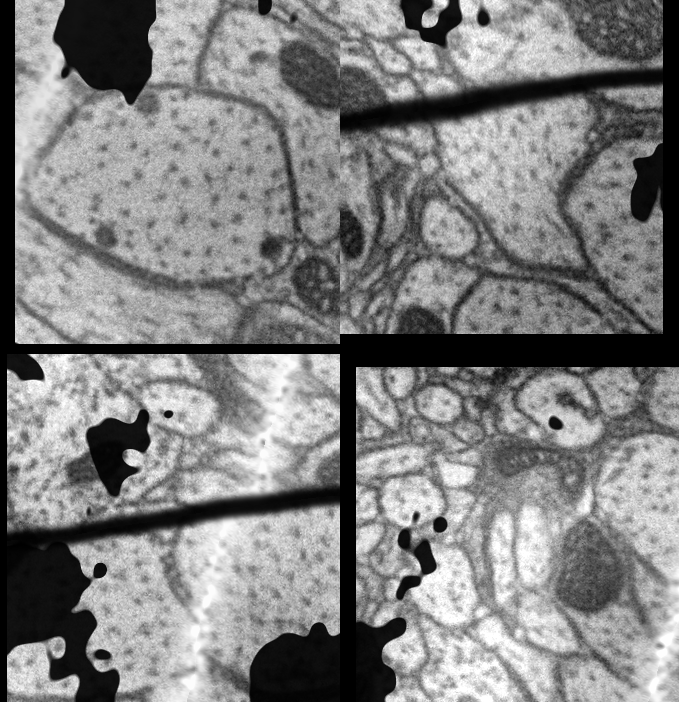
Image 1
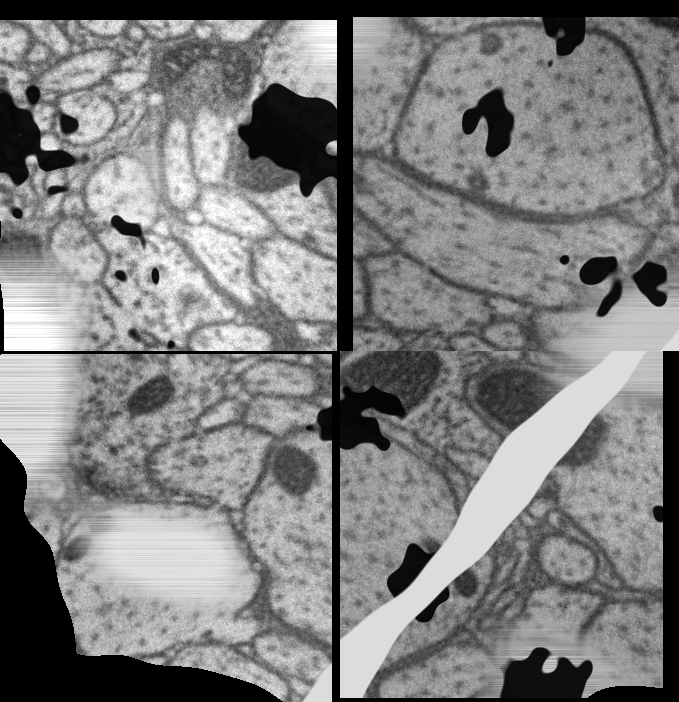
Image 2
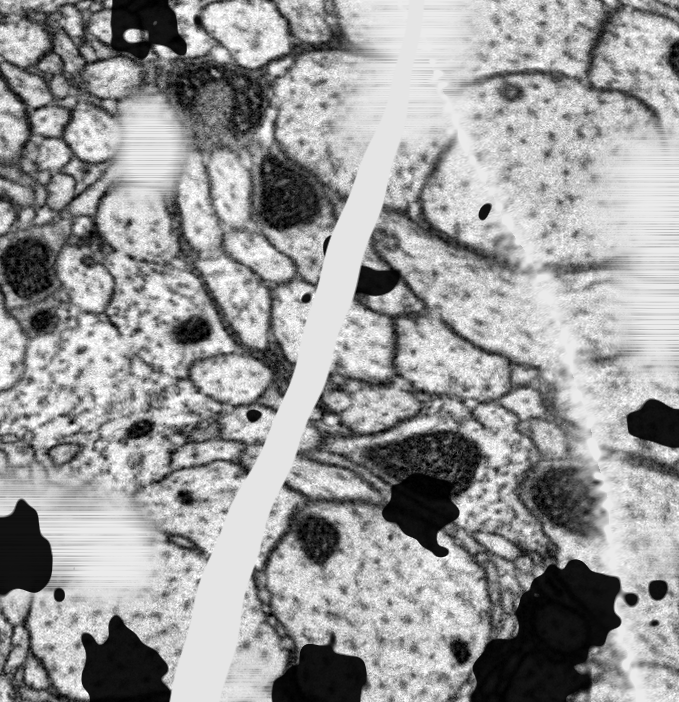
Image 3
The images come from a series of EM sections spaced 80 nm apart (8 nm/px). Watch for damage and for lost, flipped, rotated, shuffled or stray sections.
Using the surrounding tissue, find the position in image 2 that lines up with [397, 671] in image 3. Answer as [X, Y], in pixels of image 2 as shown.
[384, 595]

